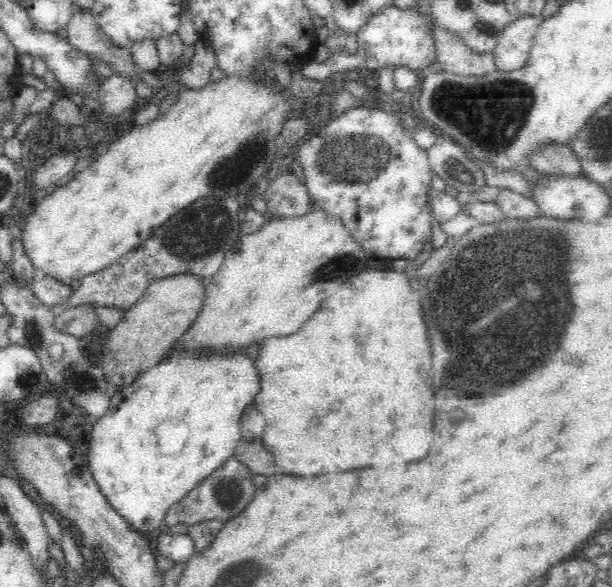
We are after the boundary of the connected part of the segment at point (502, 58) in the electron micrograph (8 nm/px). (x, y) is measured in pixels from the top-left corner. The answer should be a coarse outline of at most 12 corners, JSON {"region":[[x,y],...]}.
{"region":[[525,16],[505,28],[492,52],[497,69],[527,64],[540,24]]}

